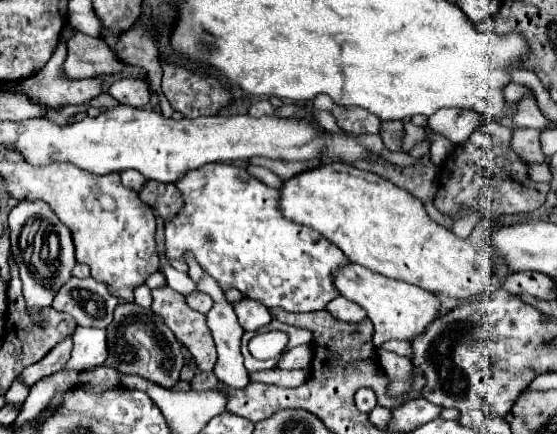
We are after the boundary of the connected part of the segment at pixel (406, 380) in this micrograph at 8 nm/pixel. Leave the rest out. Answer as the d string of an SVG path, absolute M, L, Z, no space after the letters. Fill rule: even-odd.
M377 349L378 362L382 366L385 374L390 377L388 393L398 395L408 389L410 385L410 373L412 373L412 363L406 357L394 352Z

